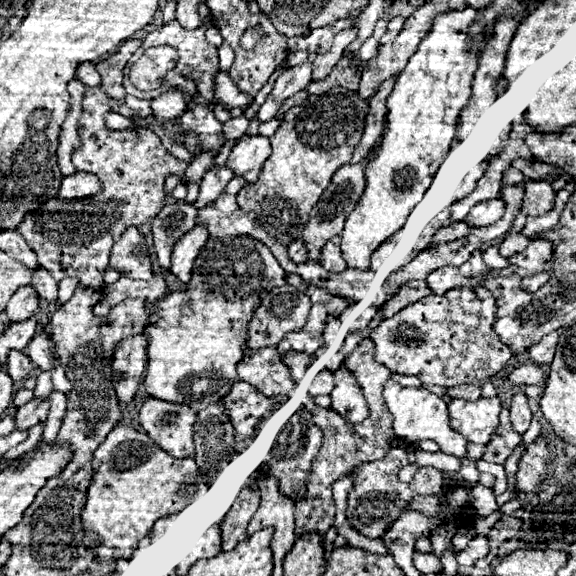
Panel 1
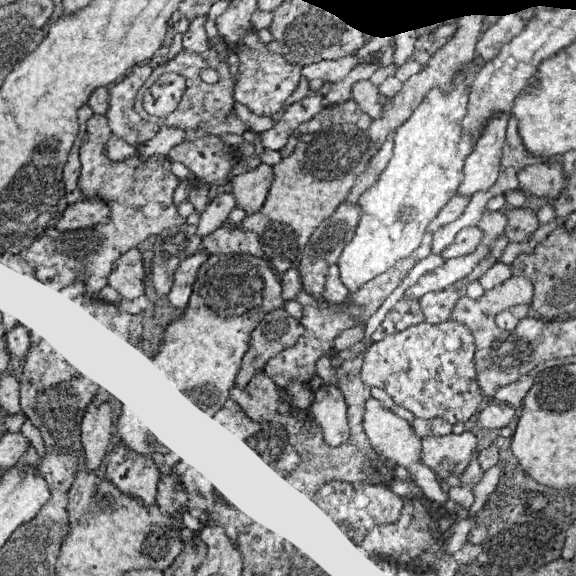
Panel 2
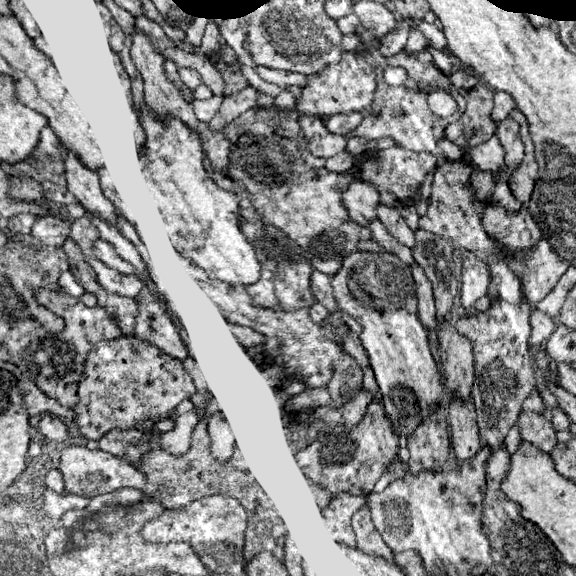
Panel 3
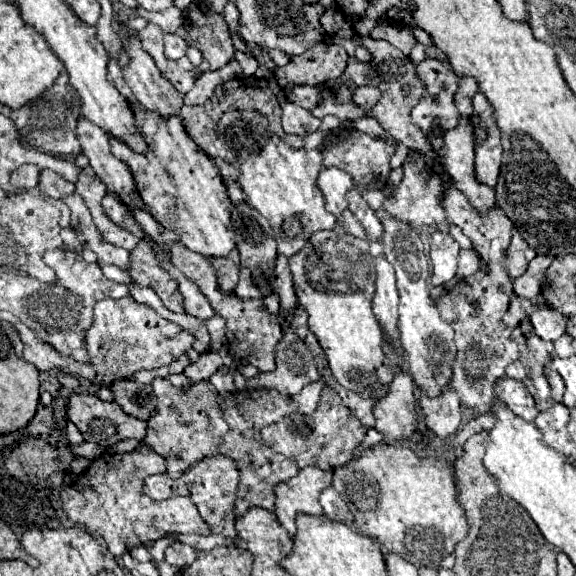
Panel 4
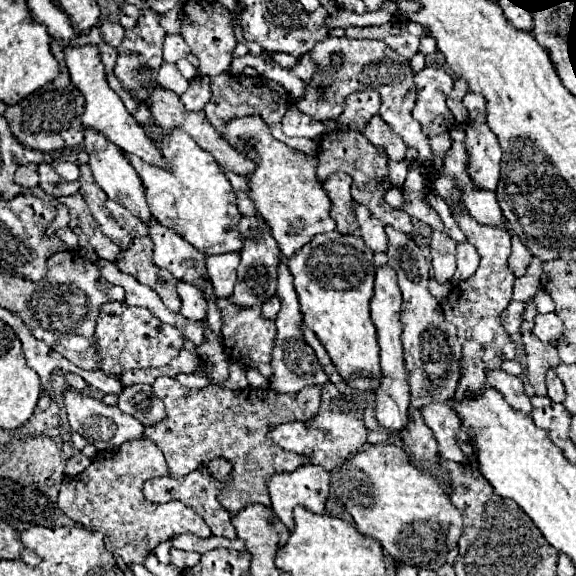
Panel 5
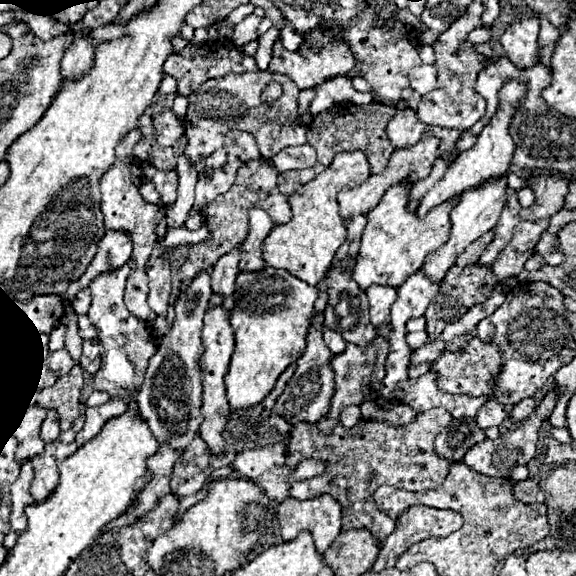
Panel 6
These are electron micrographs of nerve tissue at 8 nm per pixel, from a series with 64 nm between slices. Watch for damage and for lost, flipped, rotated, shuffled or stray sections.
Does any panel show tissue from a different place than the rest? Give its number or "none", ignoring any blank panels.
none

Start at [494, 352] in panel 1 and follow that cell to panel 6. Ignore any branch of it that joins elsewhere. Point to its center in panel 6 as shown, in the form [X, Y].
[472, 371]

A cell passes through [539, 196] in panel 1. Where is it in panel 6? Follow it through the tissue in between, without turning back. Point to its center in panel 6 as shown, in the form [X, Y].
[551, 192]

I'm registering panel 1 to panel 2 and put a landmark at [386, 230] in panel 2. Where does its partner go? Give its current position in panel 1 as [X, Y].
[386, 196]

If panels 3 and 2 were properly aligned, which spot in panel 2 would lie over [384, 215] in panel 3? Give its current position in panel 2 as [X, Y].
[224, 210]

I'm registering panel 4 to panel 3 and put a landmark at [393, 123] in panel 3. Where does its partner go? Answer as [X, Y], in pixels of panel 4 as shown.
[363, 103]

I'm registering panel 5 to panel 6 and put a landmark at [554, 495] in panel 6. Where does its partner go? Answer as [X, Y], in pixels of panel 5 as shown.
[52, 468]

